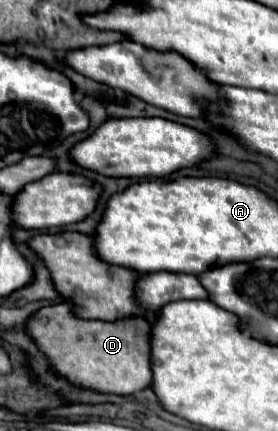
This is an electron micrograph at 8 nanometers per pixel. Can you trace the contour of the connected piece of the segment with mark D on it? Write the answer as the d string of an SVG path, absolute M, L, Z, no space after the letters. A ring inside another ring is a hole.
M62 301L36 311L28 319L26 331L50 357L54 369L76 385L116 395L132 395L152 385L150 369L152 323L144 317L120 319L114 323L82 319L74 313L72 303Z

